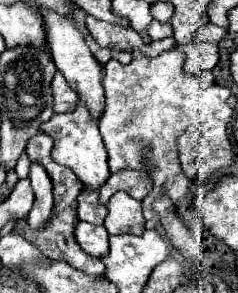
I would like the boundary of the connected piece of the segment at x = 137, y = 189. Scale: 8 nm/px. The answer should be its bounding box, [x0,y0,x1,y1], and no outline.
[100,171,152,205]

